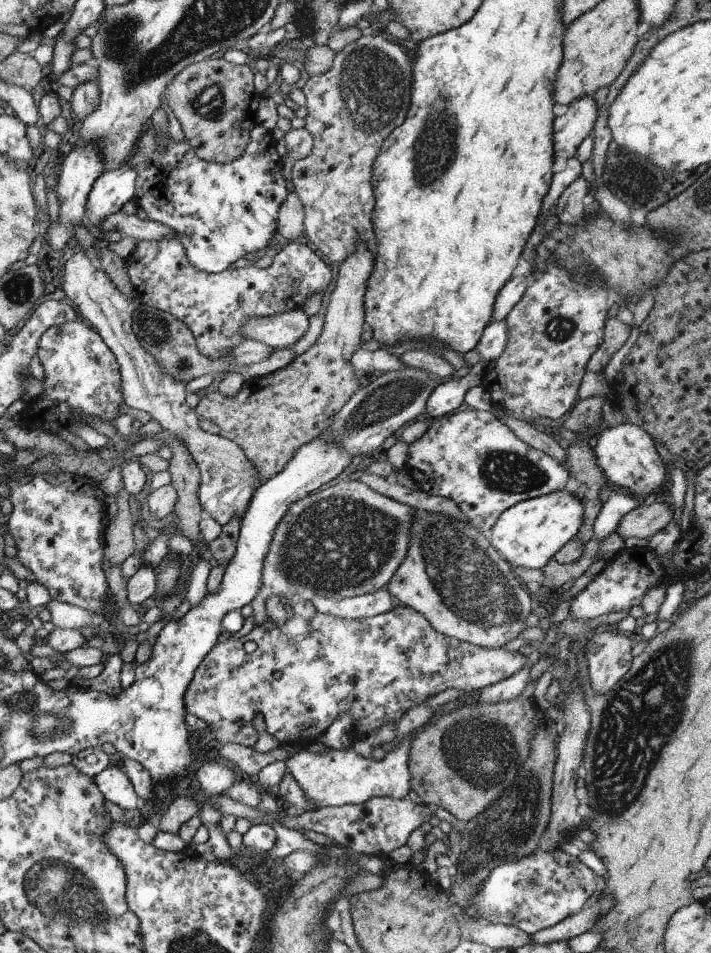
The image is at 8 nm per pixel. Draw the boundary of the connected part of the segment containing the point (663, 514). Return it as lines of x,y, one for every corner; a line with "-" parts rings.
658,499
638,504
625,513
616,526
616,533
626,539
629,536
644,539
662,530
672,520
672,508

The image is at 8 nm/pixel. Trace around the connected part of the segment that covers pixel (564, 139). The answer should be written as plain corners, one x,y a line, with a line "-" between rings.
589,94
567,104
563,116
553,119
553,156
568,159
575,154
583,138
590,135
598,110

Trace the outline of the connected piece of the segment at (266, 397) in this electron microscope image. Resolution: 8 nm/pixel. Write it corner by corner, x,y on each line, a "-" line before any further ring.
355,242
355,250
341,262
338,264
337,268
337,280
335,280
335,286
333,286
333,291
330,293
330,300
327,300
327,304
325,304
325,316
323,316
323,327
321,328
321,333
318,338
315,340
314,344
312,344
305,352
299,354
299,356
294,357
285,368
281,368
281,370
276,370
271,374
266,374
261,378
250,378
246,381
242,382
242,385
239,391
234,396
223,396
218,391
209,392
205,394
205,396
201,396
201,399
198,401
197,405
194,407
195,416
197,420
209,420
209,422
213,422
215,426
218,426
218,434
226,439
229,439
231,442
235,443
241,450
243,450
243,454
245,454
245,458
253,464
253,468
257,469
257,478
260,482
266,481
273,476
273,474
277,474
283,470
286,462
295,454
298,448
301,448
303,444
307,444
307,442
311,442
313,438
317,437
320,432
327,430
327,426
331,426
331,420
338,415
338,412
341,410
341,407
355,394
355,391
360,387
360,383
363,383
363,380
358,380
354,374
353,366
351,365
350,358
357,352
359,349
359,345
361,344
360,336
365,329
364,322
364,310
363,310
363,296
365,294
365,282
367,282
367,278
369,278
369,274
371,274
371,270
373,270
374,258
369,254
369,250
365,248
365,242

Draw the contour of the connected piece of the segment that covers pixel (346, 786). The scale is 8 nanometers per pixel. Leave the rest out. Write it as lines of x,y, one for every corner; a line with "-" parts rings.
412,731
396,743
379,761
359,756
352,747
347,750
325,748
322,753
296,750
284,762
286,772
293,776
297,786
303,790
307,802
313,804
313,811
319,808
363,804
377,797
405,799
410,790
407,758
409,758
410,742
413,740
411,734
413,734

